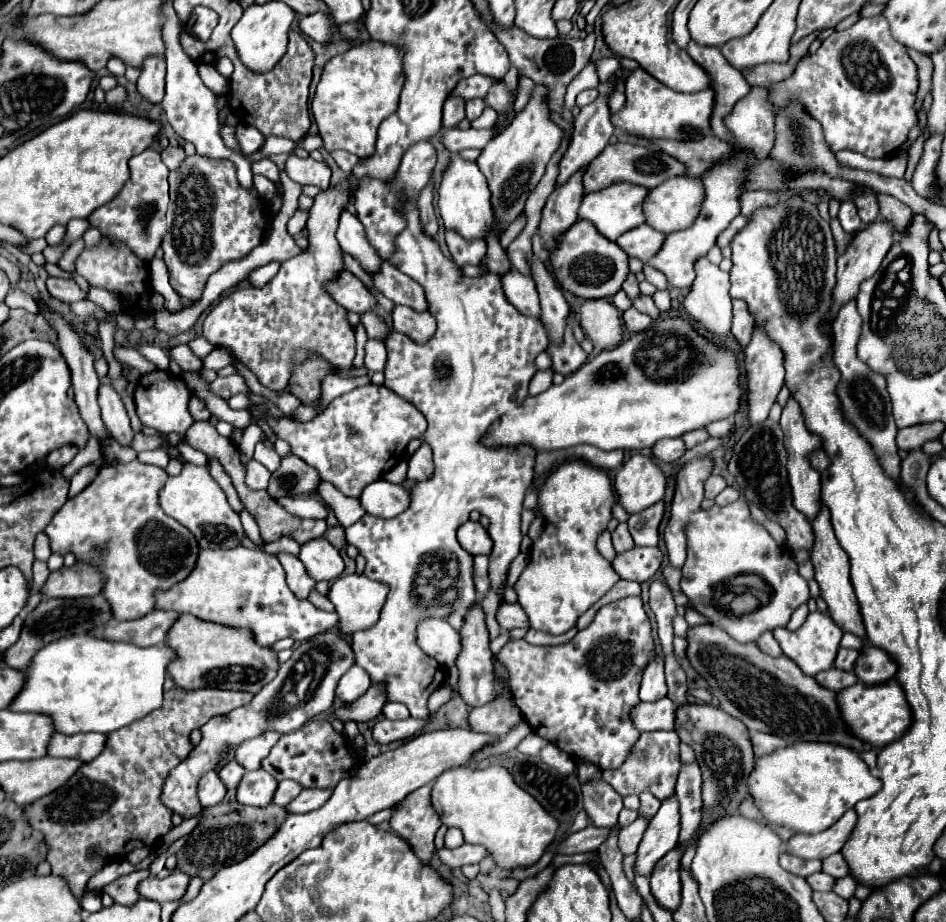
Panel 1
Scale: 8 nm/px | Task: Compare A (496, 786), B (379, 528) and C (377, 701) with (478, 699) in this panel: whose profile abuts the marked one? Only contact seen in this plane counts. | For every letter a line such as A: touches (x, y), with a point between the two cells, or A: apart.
A: apart
B: touches (471, 606)
C: apart

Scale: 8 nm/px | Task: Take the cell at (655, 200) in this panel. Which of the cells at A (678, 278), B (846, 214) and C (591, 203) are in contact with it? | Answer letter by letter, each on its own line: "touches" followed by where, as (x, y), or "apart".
A: touches (699, 212)
B: apart
C: touches (643, 206)

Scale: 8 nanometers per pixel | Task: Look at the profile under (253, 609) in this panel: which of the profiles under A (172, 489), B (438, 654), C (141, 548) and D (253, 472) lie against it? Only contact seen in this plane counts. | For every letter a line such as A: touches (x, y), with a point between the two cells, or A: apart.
A: touches (221, 548)
B: apart
C: touches (176, 583)
D: apart

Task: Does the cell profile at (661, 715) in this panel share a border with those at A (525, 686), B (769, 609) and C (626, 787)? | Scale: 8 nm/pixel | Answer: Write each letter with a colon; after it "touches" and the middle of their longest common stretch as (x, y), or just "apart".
A: touches (631, 718)
B: apart
C: touches (657, 730)

